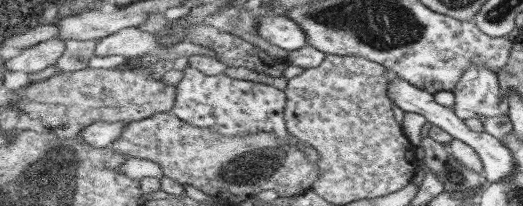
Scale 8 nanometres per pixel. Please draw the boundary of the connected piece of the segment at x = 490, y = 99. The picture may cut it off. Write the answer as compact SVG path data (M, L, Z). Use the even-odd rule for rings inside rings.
M467 67L450 91L454 96L453 112L457 118L503 115L498 107L501 94L497 77L487 67Z

